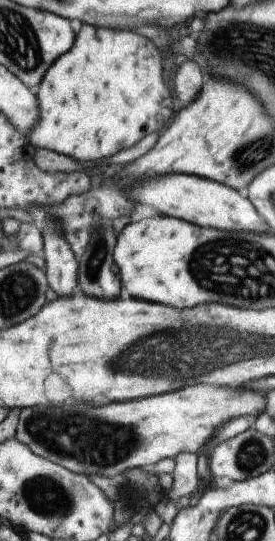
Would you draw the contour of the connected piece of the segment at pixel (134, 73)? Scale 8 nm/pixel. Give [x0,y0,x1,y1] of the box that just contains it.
[27,23,176,161]

